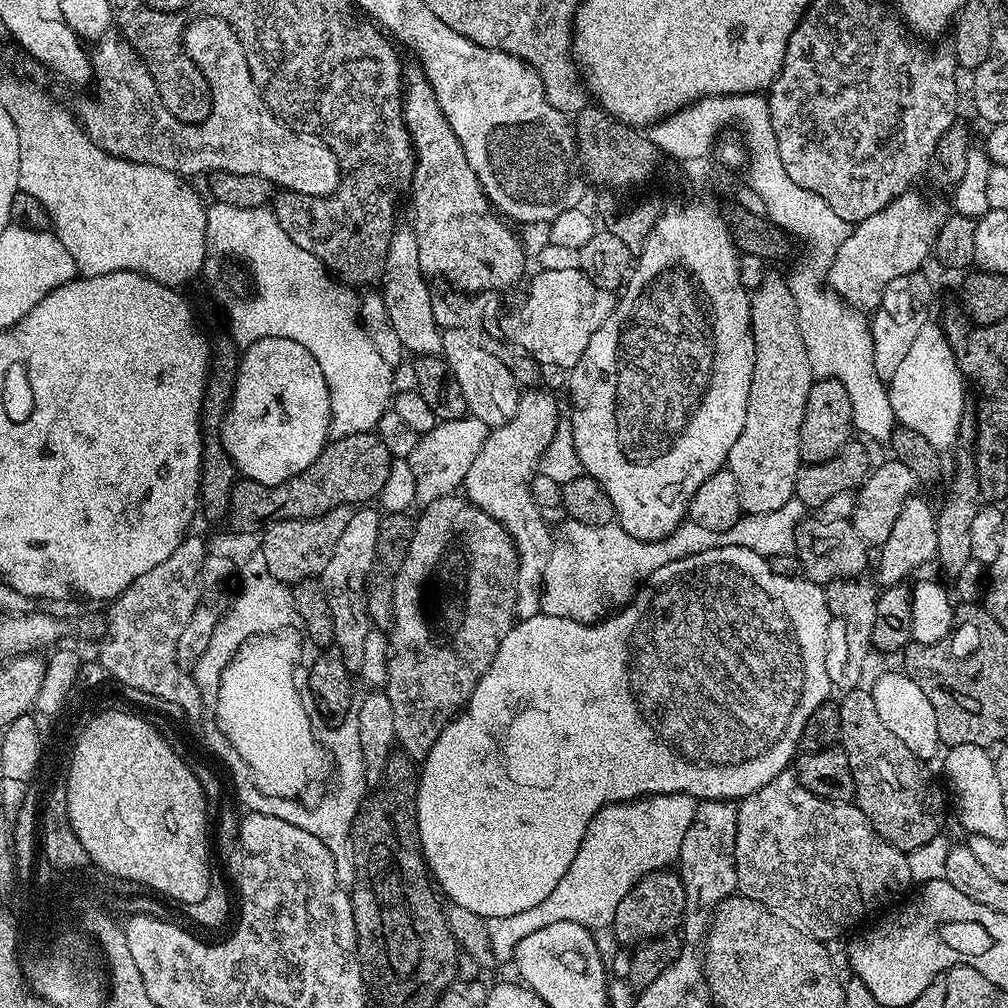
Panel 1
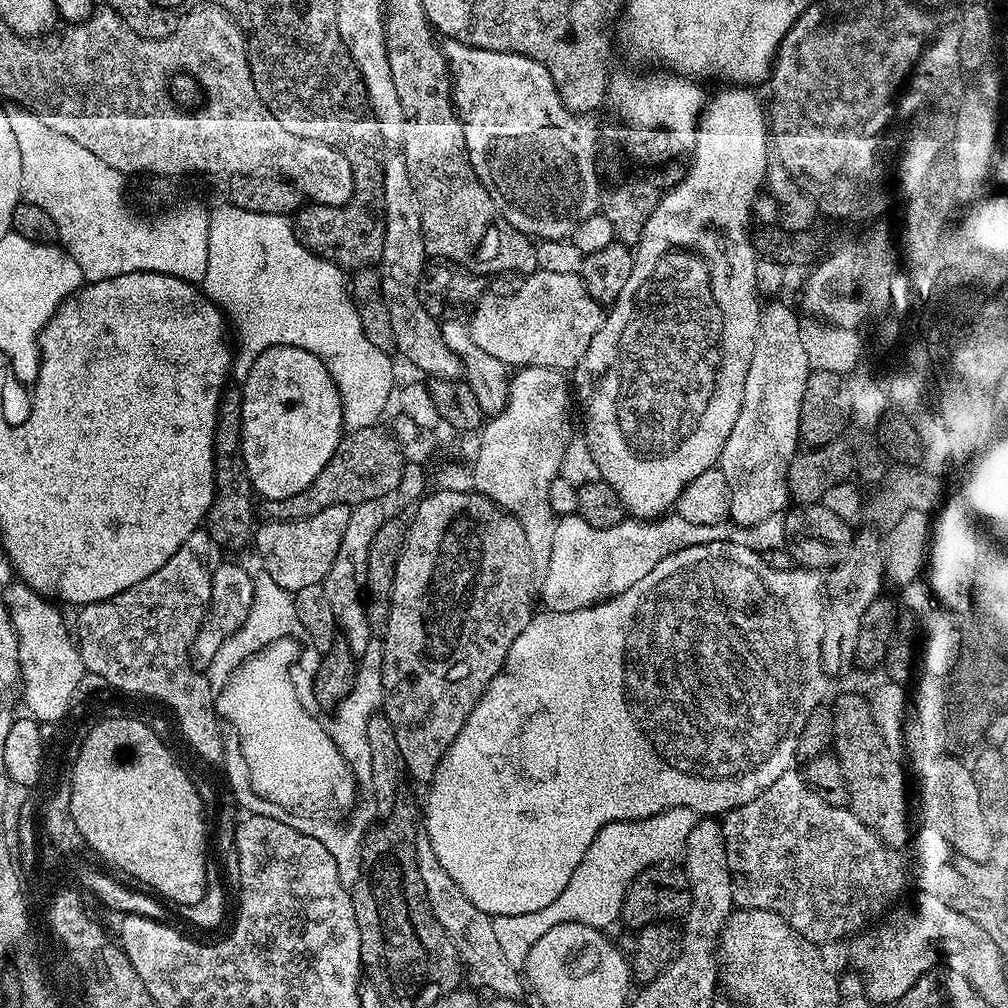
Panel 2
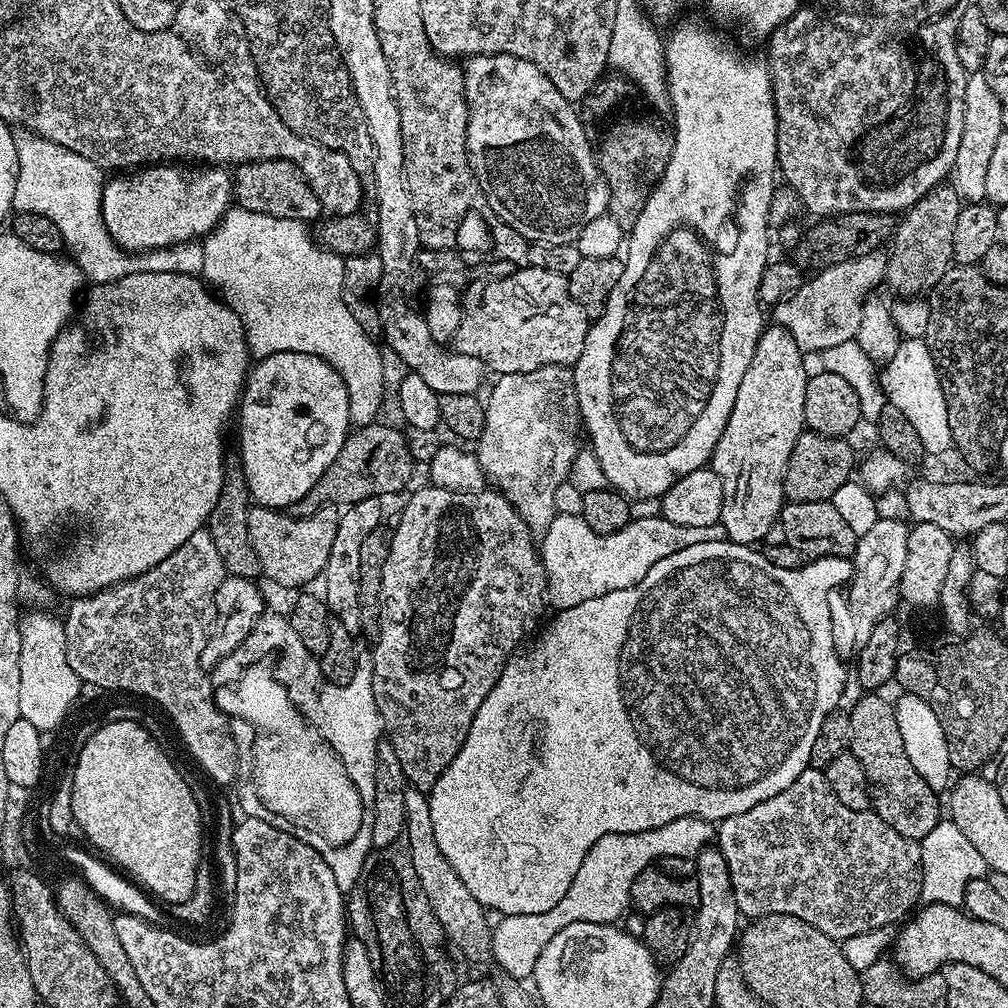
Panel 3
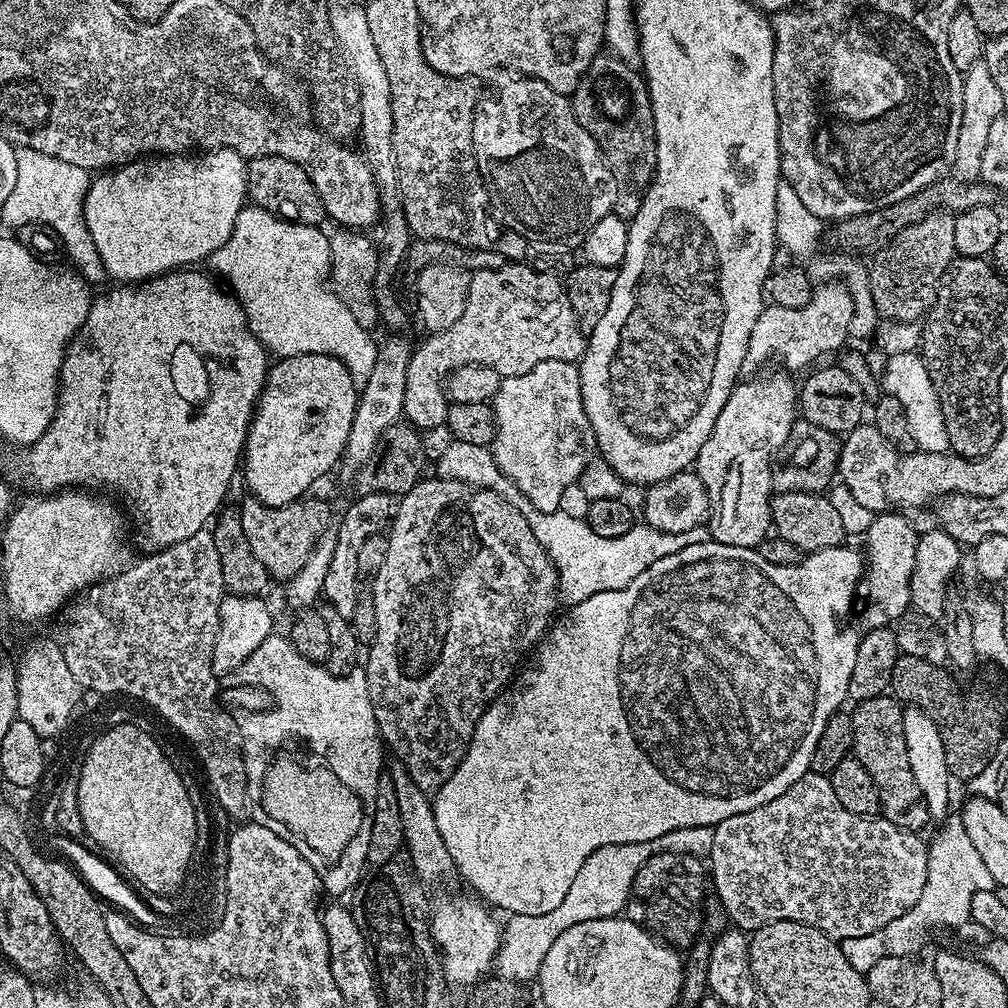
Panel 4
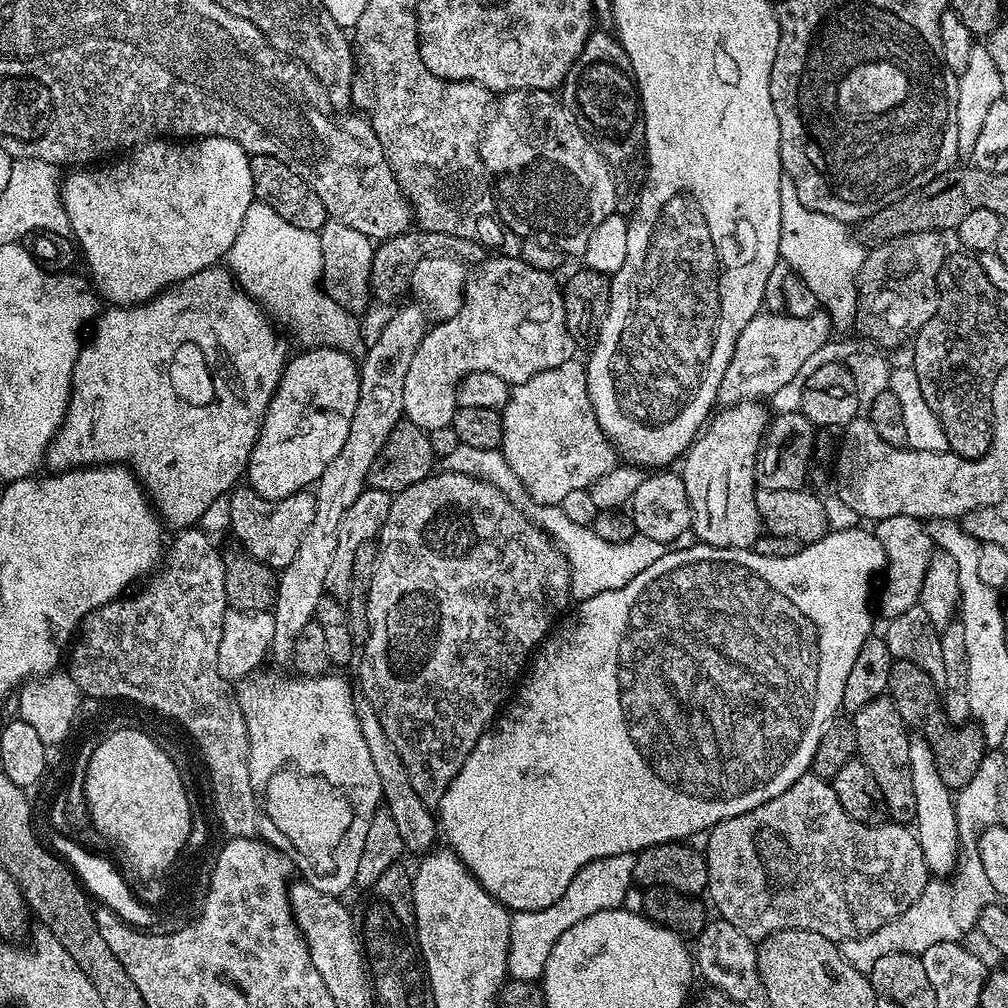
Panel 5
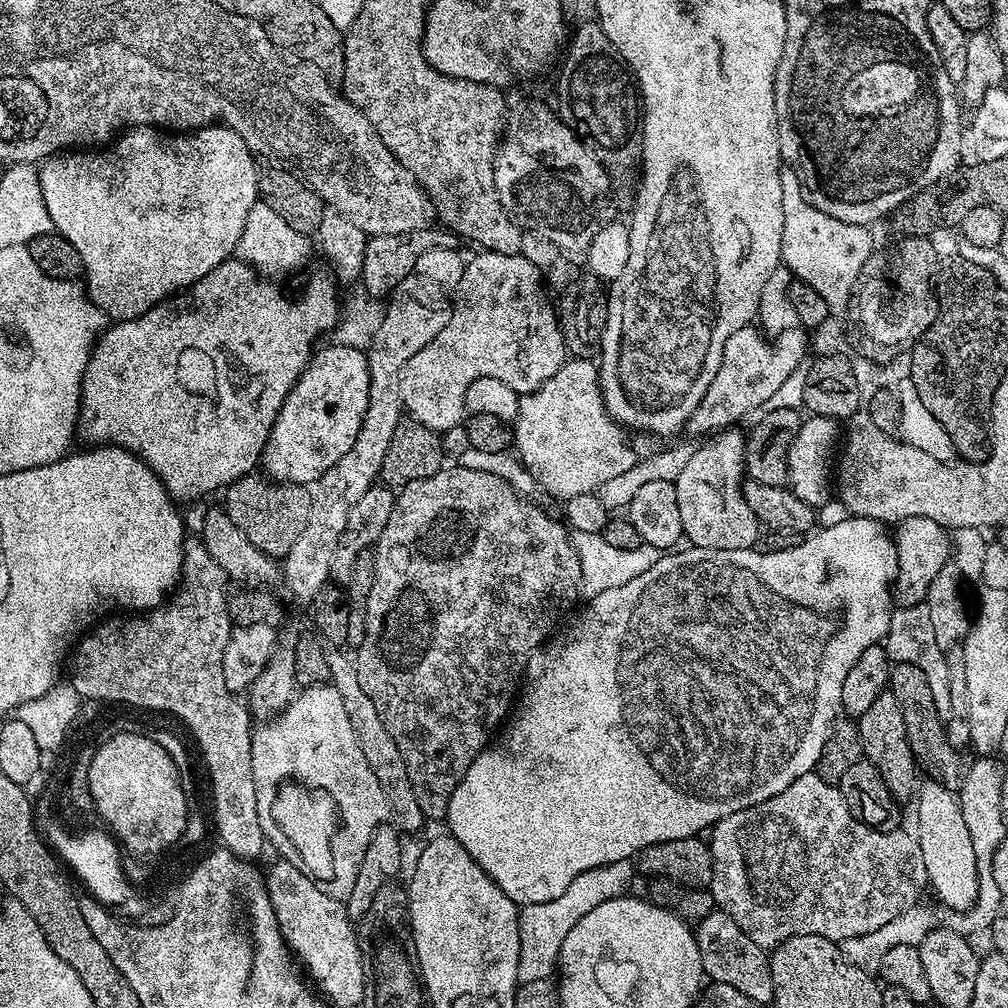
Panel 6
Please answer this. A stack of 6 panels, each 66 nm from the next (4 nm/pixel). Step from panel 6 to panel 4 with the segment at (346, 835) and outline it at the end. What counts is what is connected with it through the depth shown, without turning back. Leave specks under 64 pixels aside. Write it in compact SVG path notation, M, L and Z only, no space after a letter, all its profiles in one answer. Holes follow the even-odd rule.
M273 634L268 637L267 640L262 642L262 646L258 646L258 650L254 650L254 654L250 654L250 658L246 658L246 662L242 662L237 666L235 671L232 673L232 682L235 687L253 687L257 690L263 690L270 697L271 706L265 707L263 710L252 710L247 714L240 714L236 716L236 725L240 731L240 737L244 740L244 760L249 764L255 764L259 759L265 758L266 755L275 753L281 746L280 739L283 736L301 736L302 739L308 740L308 744L317 752L318 755L324 756L323 763L326 765L329 773L333 777L341 780L350 790L356 792L356 795L360 797L364 802L371 801L376 795L378 790L378 782L382 775L382 769L380 767L384 764L384 752L386 756L386 748L380 739L380 731L376 725L376 719L374 718L374 706L370 704L370 690L367 686L362 686L362 676L359 671L349 672L346 676L332 676L330 670L321 672L317 667L305 664L302 662L302 656L298 654L298 650L292 644L291 639L287 635L279 636L279 634Z

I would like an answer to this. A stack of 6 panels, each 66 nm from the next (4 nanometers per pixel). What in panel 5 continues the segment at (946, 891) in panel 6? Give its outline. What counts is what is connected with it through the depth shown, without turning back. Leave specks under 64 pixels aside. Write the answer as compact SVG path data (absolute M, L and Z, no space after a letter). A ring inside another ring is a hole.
M913 735L910 739L910 774L914 778L914 798L916 799L916 819L914 831L926 858L929 873L936 878L944 878L955 873L962 855L960 846L960 822L953 793L942 782L934 758L932 745L923 735Z

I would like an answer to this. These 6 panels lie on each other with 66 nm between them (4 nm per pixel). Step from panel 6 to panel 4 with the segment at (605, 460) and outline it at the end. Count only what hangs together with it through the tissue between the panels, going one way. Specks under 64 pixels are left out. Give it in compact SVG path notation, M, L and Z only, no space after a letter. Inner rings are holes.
M547 360L538 362L538 366L526 374L503 377L494 401L494 415L496 437L492 439L490 449L497 466L539 511L558 512L562 490L579 481L582 470L592 461L598 448L582 402L579 367L571 360Z

